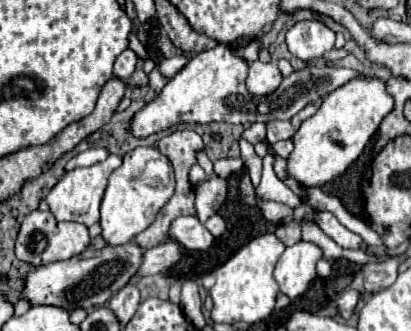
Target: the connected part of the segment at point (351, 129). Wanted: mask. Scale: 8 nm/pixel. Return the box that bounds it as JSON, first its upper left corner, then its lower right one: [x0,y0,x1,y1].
[287,76,393,186]

